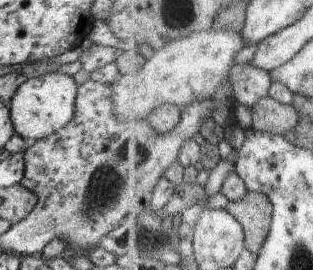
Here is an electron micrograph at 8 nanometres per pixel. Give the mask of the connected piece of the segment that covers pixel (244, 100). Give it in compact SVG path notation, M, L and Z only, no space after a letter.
M250 61L239 64L230 83L235 88L238 104L255 106L270 96L274 80L271 71Z

